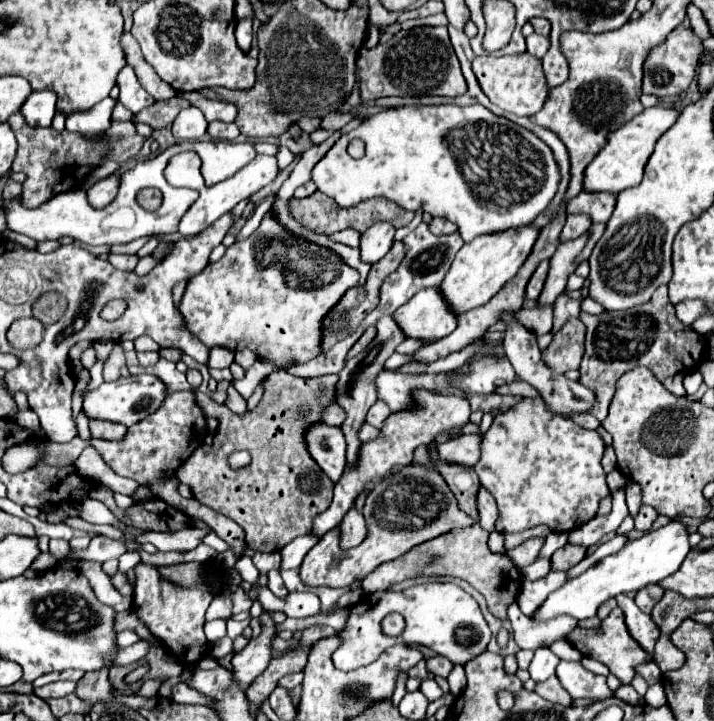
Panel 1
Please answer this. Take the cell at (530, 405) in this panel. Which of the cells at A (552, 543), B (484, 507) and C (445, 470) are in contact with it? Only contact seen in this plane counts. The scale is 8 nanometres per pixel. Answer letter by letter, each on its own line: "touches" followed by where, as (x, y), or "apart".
A: touches (559, 532)
B: touches (495, 502)
C: touches (476, 474)

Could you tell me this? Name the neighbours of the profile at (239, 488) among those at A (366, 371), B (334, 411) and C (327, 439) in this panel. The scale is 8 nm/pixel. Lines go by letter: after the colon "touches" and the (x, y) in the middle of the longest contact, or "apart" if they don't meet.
A: touches (334, 388)
B: touches (322, 408)
C: touches (310, 455)

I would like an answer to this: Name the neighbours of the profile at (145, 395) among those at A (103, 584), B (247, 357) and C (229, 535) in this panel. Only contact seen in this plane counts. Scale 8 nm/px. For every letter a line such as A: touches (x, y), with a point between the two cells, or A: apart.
A: apart
B: apart
C: touches (151, 413)

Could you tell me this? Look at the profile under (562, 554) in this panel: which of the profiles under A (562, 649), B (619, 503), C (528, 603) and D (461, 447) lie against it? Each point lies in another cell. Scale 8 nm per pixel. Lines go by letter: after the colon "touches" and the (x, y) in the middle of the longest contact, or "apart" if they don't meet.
A: apart
B: touches (577, 544)
C: touches (559, 570)
D: apart

